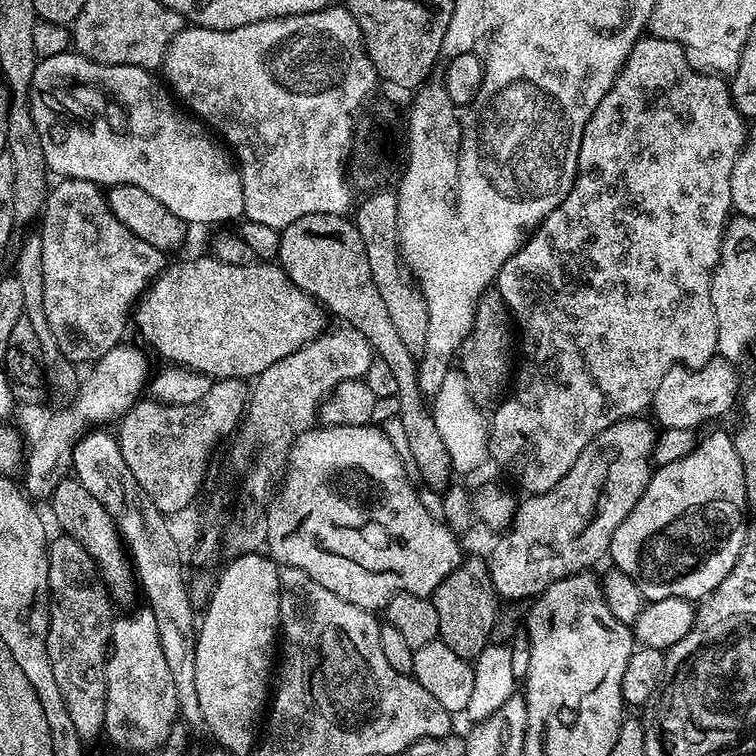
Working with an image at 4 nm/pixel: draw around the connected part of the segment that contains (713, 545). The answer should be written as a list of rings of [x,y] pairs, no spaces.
[[[712,432],[709,436],[701,435],[697,439],[694,450],[690,450],[690,454],[686,454],[686,458],[678,458],[678,462],[661,464],[653,471],[642,498],[638,498],[634,510],[630,510],[630,514],[626,514],[622,526],[618,526],[618,530],[614,530],[614,538],[608,547],[610,560],[616,563],[613,565],[619,571],[630,574],[630,578],[634,578],[634,582],[641,594],[644,595],[645,601],[661,600],[662,598],[682,598],[693,602],[703,601],[705,596],[710,595],[718,587],[722,582],[722,578],[726,578],[726,574],[730,574],[730,570],[734,570],[734,562],[738,562],[738,554],[742,554],[744,539],[748,536],[749,517],[746,515],[748,512],[748,499],[746,498],[746,478],[744,473],[742,470],[742,458],[738,458],[735,439],[729,433],[727,436],[724,432]]]

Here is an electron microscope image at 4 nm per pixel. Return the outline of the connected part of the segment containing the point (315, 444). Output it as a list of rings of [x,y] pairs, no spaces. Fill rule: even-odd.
[[[375,423],[363,424],[362,426],[317,426],[302,433],[292,441],[287,449],[288,465],[284,468],[284,485],[276,492],[276,497],[266,504],[266,519],[268,521],[268,538],[266,541],[266,552],[277,565],[285,568],[297,568],[306,570],[314,582],[319,582],[321,586],[326,586],[330,594],[338,594],[338,598],[346,598],[359,608],[369,610],[387,609],[390,598],[405,592],[415,596],[431,597],[432,591],[439,586],[454,569],[460,565],[462,553],[457,533],[444,523],[444,521],[428,513],[426,505],[420,501],[420,496],[416,493],[416,488],[412,485],[412,480],[408,477],[408,472],[404,469],[405,457],[401,449],[396,449],[392,445],[392,440],[383,432],[384,428]]]

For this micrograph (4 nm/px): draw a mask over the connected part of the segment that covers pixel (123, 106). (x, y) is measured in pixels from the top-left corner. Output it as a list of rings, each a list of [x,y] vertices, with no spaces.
[[[75,50],[43,57],[34,70],[32,87],[28,94],[28,104],[32,107],[34,126],[38,126],[38,134],[42,138],[42,154],[46,154],[49,173],[65,180],[85,180],[101,186],[113,184],[138,186],[138,190],[146,190],[146,194],[158,198],[158,202],[162,202],[162,206],[166,206],[166,210],[170,210],[170,214],[174,214],[188,226],[192,226],[192,224],[220,224],[223,220],[237,219],[236,221],[239,221],[244,216],[244,187],[242,186],[239,167],[234,163],[231,151],[209,131],[203,120],[178,106],[171,91],[166,90],[165,85],[159,79],[156,81],[152,76],[155,75],[149,69],[139,68],[133,64],[99,64],[90,58],[81,56]]]

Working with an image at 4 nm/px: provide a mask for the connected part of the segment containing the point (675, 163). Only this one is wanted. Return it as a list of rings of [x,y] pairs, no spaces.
[[[648,34],[636,41],[628,52],[616,81],[604,98],[598,102],[590,122],[586,122],[582,142],[578,146],[576,181],[564,201],[536,225],[534,231],[521,244],[520,249],[504,263],[496,275],[495,288],[500,291],[511,319],[520,323],[518,336],[524,339],[524,368],[511,385],[512,393],[496,408],[496,417],[487,425],[488,455],[504,472],[509,472],[528,494],[550,490],[566,478],[570,466],[602,430],[616,422],[630,420],[651,405],[654,390],[658,390],[666,370],[677,366],[701,368],[717,355],[718,322],[714,322],[714,306],[710,306],[710,278],[720,261],[720,243],[724,228],[733,211],[730,198],[730,174],[748,137],[748,124],[732,100],[729,81],[723,76],[697,72],[690,66],[684,47],[678,42]]]

